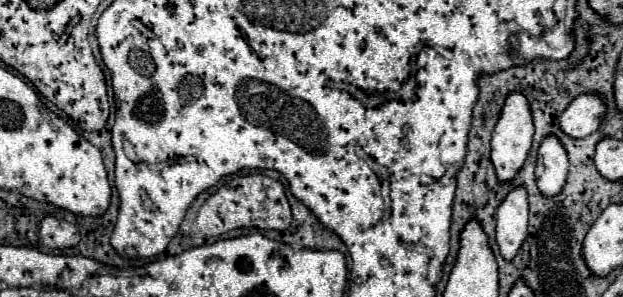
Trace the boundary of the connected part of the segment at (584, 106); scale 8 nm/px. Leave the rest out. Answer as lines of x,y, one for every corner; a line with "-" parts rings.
578,96
560,116
560,128
570,138
586,138
598,130
604,118
600,96

